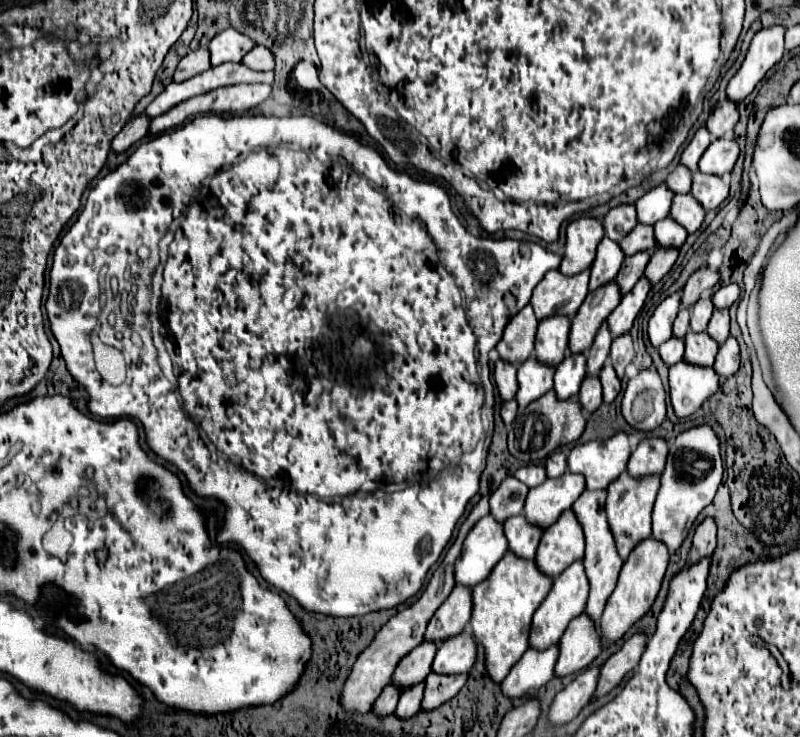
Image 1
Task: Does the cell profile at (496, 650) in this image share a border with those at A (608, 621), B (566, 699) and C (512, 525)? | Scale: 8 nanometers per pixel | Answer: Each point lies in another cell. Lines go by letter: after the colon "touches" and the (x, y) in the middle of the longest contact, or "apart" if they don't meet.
A: apart
B: apart
C: touches (519, 556)

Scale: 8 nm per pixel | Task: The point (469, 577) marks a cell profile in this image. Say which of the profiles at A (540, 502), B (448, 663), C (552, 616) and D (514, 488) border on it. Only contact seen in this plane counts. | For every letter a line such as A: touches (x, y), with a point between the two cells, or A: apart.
A: apart
B: apart
C: apart
D: touches (496, 517)

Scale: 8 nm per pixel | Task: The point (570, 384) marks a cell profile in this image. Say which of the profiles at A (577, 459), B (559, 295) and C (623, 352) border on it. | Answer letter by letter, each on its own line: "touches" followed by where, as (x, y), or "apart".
A: apart
B: apart
C: apart

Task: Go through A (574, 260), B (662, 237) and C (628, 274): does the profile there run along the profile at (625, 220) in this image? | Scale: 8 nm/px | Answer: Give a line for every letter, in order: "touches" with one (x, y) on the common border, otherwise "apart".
A: touches (603, 228)
B: apart
C: apart

